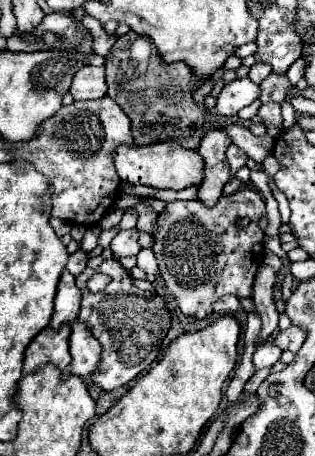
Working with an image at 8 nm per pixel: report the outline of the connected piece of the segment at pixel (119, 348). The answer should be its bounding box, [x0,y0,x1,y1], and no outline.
[76,258,170,392]

